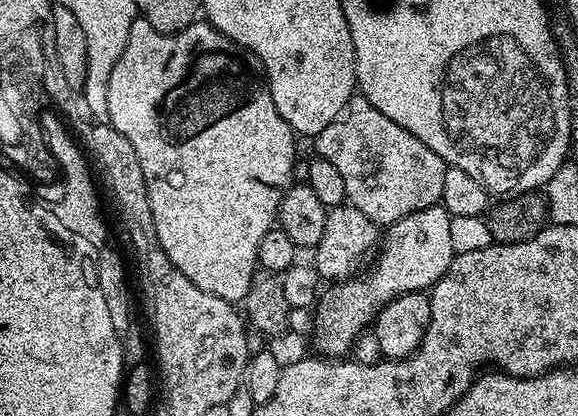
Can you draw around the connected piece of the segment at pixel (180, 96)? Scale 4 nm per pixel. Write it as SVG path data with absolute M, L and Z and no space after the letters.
M137 16L130 27L130 39L126 39L126 51L118 63L114 63L114 71L110 71L110 91L106 91L106 104L110 106L107 124L113 125L126 139L130 139L130 147L134 147L134 155L138 155L138 163L142 163L142 175L146 179L146 191L150 199L152 222L158 243L166 255L170 255L170 263L194 283L194 287L202 287L210 295L218 295L218 299L226 299L233 303L245 300L250 291L251 279L255 276L258 266L258 243L262 243L262 235L270 231L277 224L276 212L282 203L285 191L293 184L291 167L296 160L295 139L297 134L278 115L278 107L274 107L272 92L264 76L264 67L255 55L234 43L222 31L218 31L207 20L197 19L177 33L163 33L154 31L146 19Z

